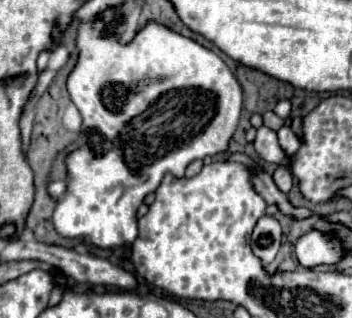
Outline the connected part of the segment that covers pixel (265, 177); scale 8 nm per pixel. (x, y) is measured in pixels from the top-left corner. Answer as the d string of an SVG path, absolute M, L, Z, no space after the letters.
M248 167L248 171L250 171L250 181L252 181L254 191L260 193L262 199L264 199L268 205L276 205L280 213L284 213L284 215L288 215L288 217L292 217L292 219L306 219L306 217L312 215L312 211L306 209L306 207L294 207L294 205L288 201L286 193L282 193L282 191L276 187L276 183L272 181L272 177L270 177L266 171L254 171L252 167Z

